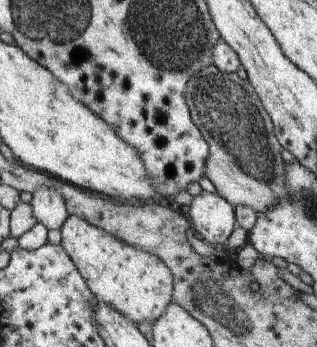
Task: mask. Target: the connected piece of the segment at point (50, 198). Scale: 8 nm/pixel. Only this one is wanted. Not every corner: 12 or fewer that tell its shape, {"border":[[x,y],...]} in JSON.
{"border":[[39,186],[30,205],[36,222],[60,230],[68,210],[59,190]]}

